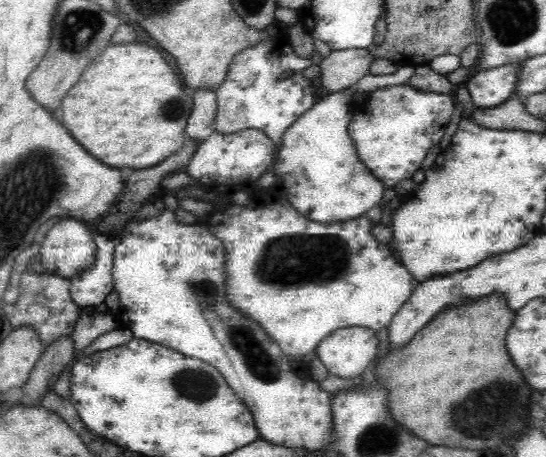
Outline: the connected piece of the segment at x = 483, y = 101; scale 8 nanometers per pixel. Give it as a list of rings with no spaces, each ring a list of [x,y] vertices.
[[[512,62],[472,76],[466,82],[466,90],[470,92],[472,102],[478,108],[496,108],[508,102],[516,92],[516,74],[520,72],[520,68],[522,62]]]

